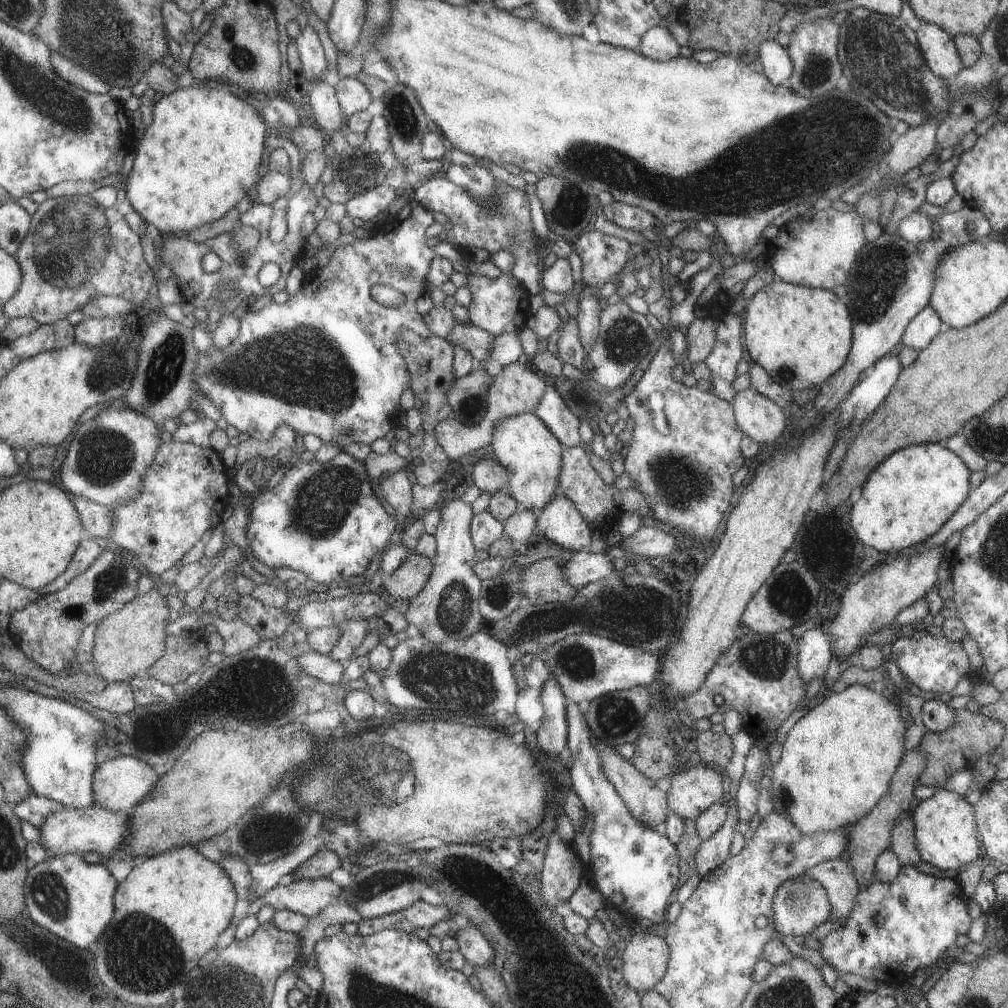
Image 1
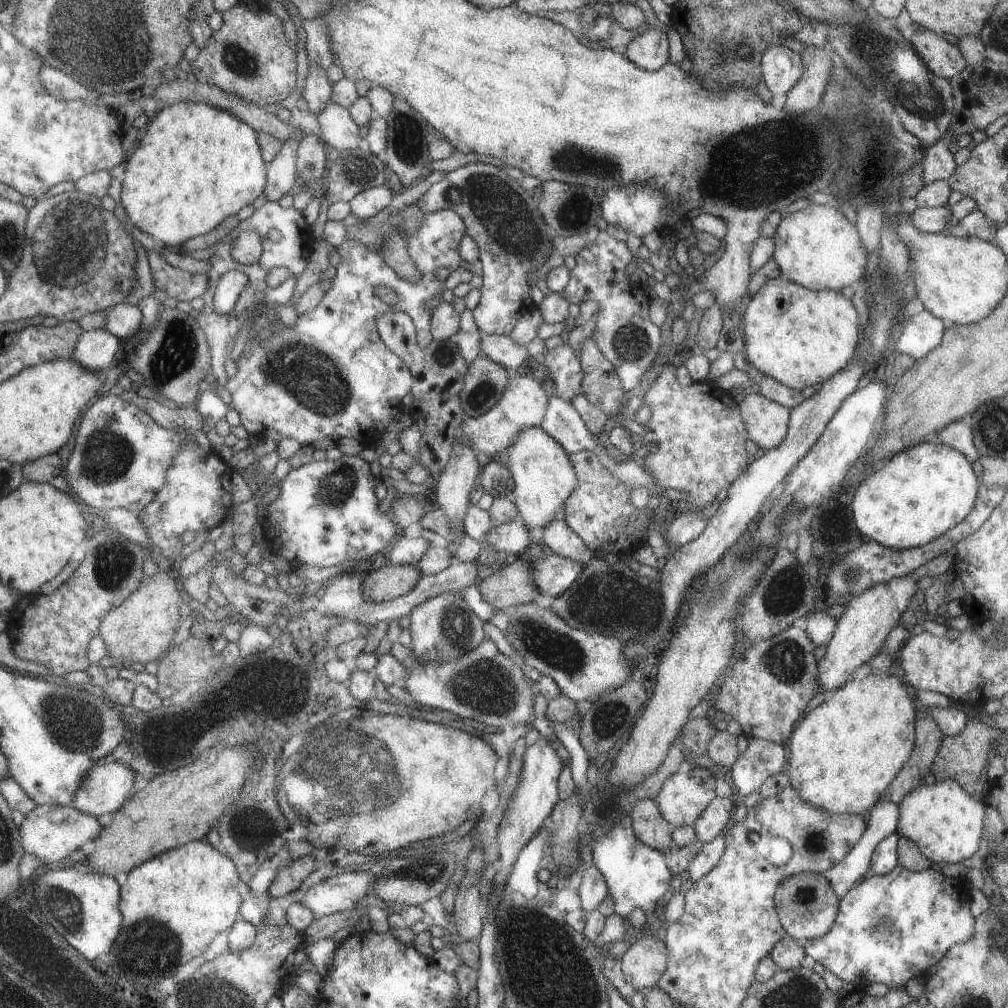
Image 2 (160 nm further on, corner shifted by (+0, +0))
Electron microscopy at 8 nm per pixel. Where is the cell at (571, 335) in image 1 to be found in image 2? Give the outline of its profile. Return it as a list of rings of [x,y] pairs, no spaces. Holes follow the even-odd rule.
[[[563,344],[546,352],[544,365],[550,372],[557,397],[570,401],[581,394],[584,372],[578,351]]]

